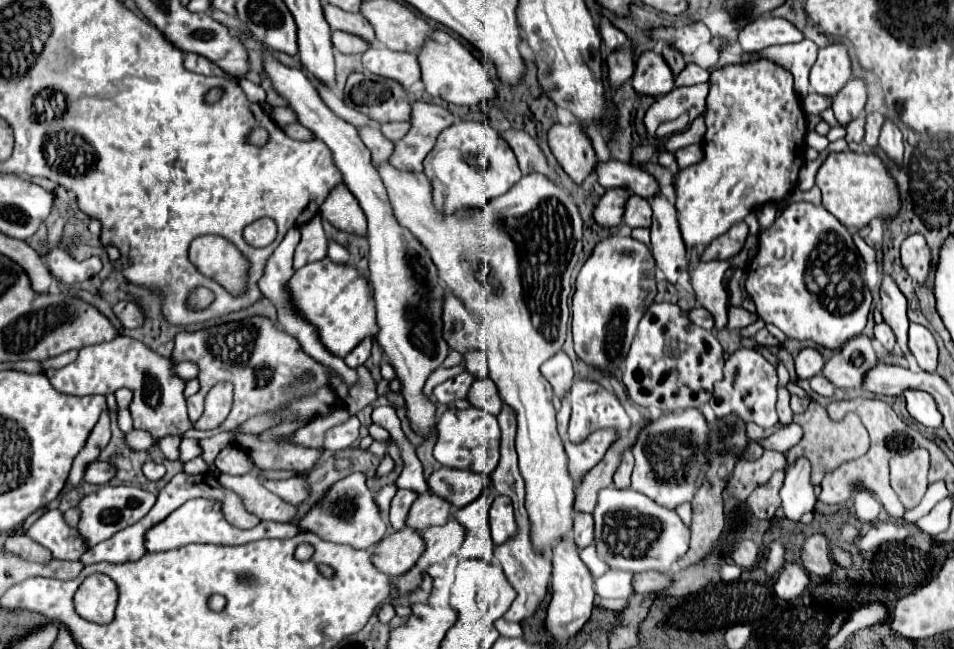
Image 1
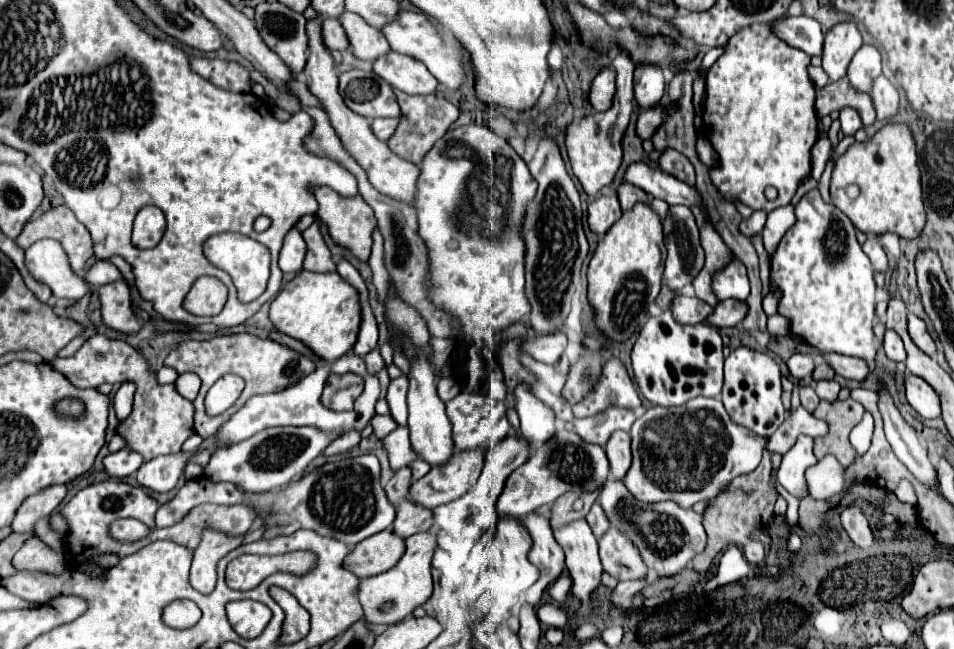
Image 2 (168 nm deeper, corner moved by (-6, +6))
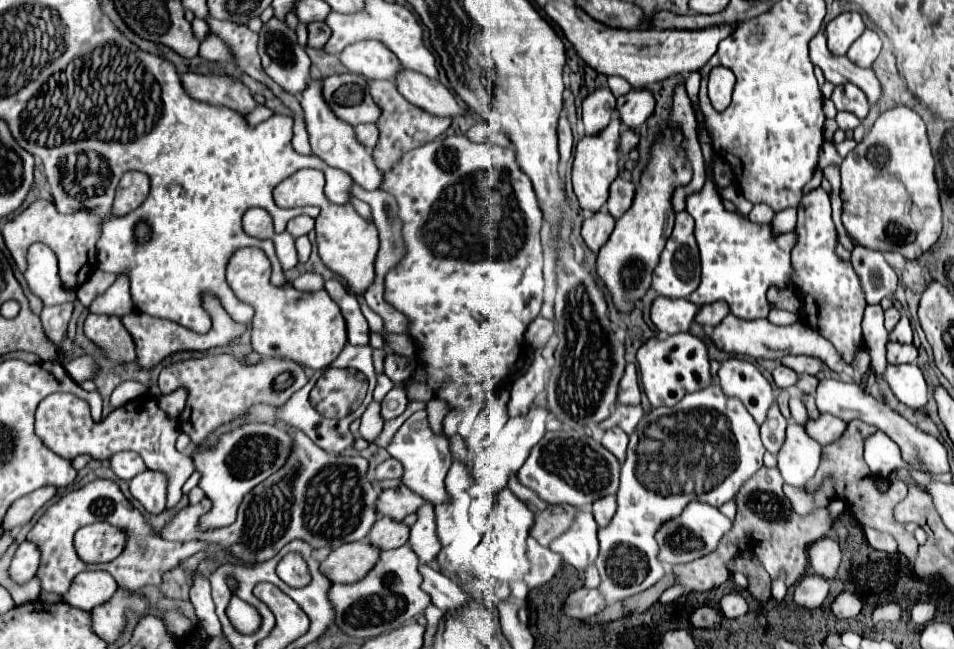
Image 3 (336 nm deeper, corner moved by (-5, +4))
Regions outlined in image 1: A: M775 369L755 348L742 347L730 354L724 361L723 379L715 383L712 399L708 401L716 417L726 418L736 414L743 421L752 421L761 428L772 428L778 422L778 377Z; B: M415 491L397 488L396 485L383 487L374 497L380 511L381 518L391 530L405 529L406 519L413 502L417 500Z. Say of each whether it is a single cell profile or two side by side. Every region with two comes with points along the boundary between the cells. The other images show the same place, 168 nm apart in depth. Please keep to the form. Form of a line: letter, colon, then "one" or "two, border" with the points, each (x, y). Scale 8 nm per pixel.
A: one
B: two, border (398, 488), (390, 500), (388, 510), (390, 526)

